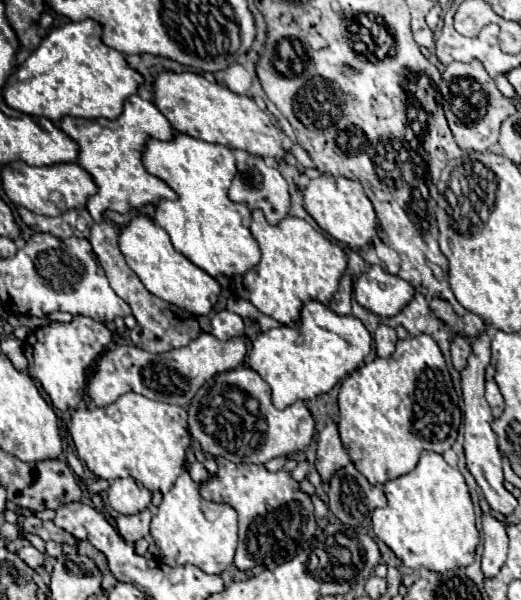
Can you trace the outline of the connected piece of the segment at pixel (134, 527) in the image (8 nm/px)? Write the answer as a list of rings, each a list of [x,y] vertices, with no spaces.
[[[146,508],[136,515],[120,515],[116,519],[118,533],[124,537],[126,543],[136,543],[142,537],[148,537],[148,523],[151,522],[153,512]]]

